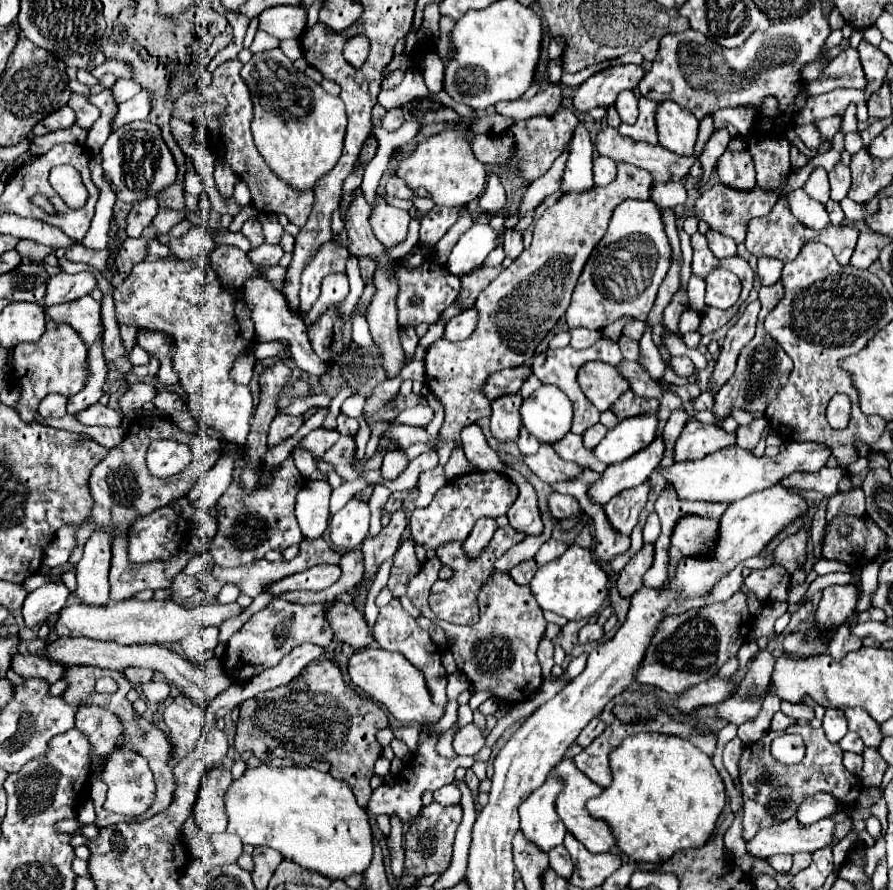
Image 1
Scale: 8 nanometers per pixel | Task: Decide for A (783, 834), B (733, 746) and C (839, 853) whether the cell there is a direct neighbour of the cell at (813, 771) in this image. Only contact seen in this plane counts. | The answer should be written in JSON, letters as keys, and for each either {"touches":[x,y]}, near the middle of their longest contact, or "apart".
{"A":{"touches":[770,826]},"B":{"touches":[738,769]},"C":"apart"}

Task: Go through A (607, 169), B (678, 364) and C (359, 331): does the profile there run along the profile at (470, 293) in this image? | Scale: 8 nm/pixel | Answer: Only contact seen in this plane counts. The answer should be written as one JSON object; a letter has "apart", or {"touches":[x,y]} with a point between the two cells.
{"A":"apart","B":"apart","C":"apart"}

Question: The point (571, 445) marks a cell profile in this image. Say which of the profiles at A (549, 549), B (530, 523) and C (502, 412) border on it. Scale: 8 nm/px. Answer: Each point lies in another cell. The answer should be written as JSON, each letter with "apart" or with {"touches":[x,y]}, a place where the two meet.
{"A":"apart","B":"apart","C":"apart"}

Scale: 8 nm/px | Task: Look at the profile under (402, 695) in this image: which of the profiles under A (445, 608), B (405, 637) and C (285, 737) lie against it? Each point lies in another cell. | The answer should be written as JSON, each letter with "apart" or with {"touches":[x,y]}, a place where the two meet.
{"A":"apart","B":{"touches":[416,668]},"C":{"touches":[368,697]}}

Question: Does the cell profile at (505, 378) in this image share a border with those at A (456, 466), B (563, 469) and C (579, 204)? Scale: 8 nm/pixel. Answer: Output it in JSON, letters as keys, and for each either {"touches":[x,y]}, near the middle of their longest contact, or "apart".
{"A":"apart","B":"apart","C":{"touches":[494,373]}}

